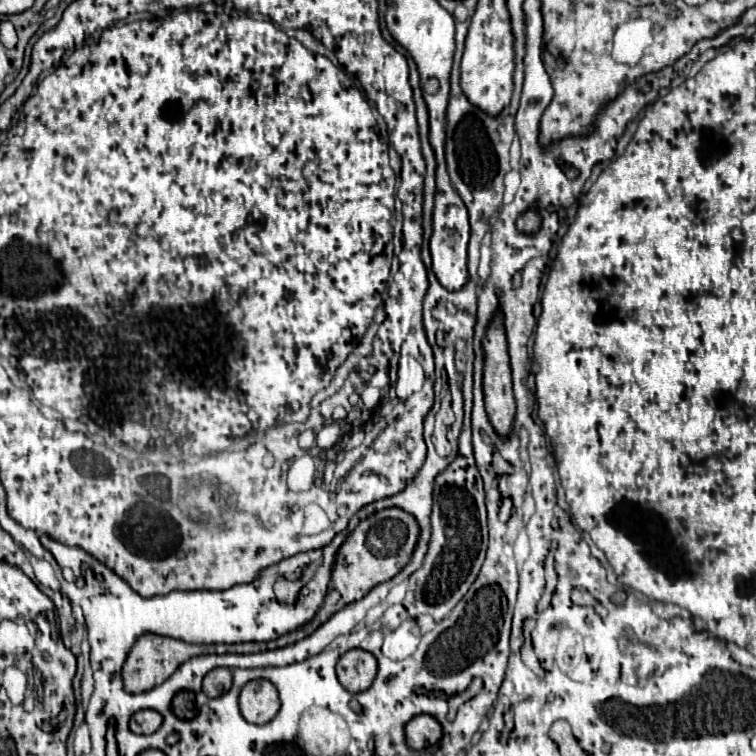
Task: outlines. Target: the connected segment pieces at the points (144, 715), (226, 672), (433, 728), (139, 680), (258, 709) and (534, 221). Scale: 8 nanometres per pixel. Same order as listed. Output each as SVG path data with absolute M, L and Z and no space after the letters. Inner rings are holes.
M138 710L130 718L130 730L134 734L152 734L160 728L162 716L156 710Z
M214 668L204 676L202 682L202 692L208 698L218 698L226 694L232 686L232 670L230 668Z
M428 714L414 716L406 728L406 744L412 750L424 750L428 746L434 746L442 738L442 726L436 722L436 718Z
M142 634L132 650L126 656L126 662L122 666L122 680L124 680L124 690L130 694L140 694L146 690L152 690L154 686L160 686L168 676L174 674L174 670L200 654L210 654L210 644L188 644L184 640L168 638L168 636L158 636L158 634Z
M268 680L248 682L240 692L238 704L240 704L242 716L252 724L266 724L280 710L276 686Z
M528 210L528 214L522 214L518 218L516 226L520 226L520 230L524 230L526 234L532 234L532 230L536 230L536 226L540 226L540 216L534 210Z

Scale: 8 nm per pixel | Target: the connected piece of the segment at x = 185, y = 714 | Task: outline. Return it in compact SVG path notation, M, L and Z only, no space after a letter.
M188 690L178 692L172 698L172 712L182 718L182 720L192 720L196 714L196 704L194 704L194 694Z

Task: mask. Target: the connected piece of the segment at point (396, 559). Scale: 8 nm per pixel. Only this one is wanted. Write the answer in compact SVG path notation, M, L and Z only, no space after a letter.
M386 508L386 510L378 510L374 514L370 514L368 518L364 518L354 532L344 540L344 544L340 546L340 550L336 552L336 562L332 568L332 580L328 584L328 594L320 606L320 610L316 612L316 616L304 624L302 628L288 632L276 640L270 642L244 642L244 644L230 644L226 646L226 652L238 652L238 654L252 654L252 652L264 652L264 650L276 650L288 644L294 644L306 636L310 636L320 624L324 624L334 612L338 612L340 608L344 608L346 604L360 600L362 596L366 596L376 584L390 580L392 576L398 574L398 570L408 562L408 558L412 556L412 550L416 546L420 528L416 526L416 520L400 510L400 508Z

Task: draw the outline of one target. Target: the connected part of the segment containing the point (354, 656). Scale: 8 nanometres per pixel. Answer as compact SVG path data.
M360 648L348 650L336 664L336 674L340 684L350 692L362 692L372 686L376 678L376 658Z

